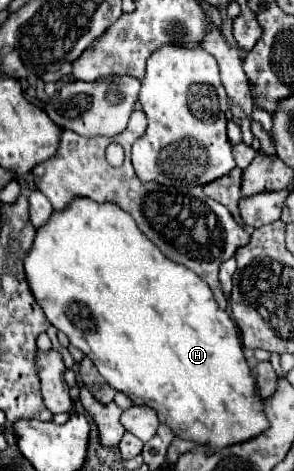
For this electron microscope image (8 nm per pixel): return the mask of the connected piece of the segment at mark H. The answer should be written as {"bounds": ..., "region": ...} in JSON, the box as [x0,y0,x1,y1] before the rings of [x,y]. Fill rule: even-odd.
{"bounds":[25,199,269,453],"region":[[[75,199],[65,211],[61,213],[53,213],[49,223],[43,225],[33,241],[33,249],[29,251],[29,255],[25,257],[25,273],[27,273],[27,281],[29,287],[37,299],[37,303],[43,307],[47,319],[59,329],[63,331],[71,345],[75,345],[77,349],[81,349],[97,367],[97,371],[101,373],[101,377],[105,377],[107,383],[111,383],[117,391],[125,393],[133,405],[145,405],[151,407],[159,421],[165,423],[171,431],[175,431],[175,437],[185,439],[185,441],[195,441],[199,445],[207,447],[207,453],[215,453],[221,451],[223,447],[229,447],[233,443],[241,443],[241,441],[249,441],[251,437],[261,435],[263,431],[269,429],[269,421],[265,417],[263,411],[263,399],[257,393],[257,381],[253,379],[253,371],[247,365],[245,353],[243,353],[243,345],[241,339],[237,335],[237,325],[233,323],[233,319],[221,311],[213,299],[213,293],[209,291],[209,285],[203,283],[193,271],[189,271],[187,267],[181,267],[169,259],[165,259],[165,255],[161,255],[161,251],[157,251],[157,247],[137,229],[137,225],[133,223],[133,217],[129,217],[123,209],[119,209],[115,203],[95,203],[91,199]],[[75,305],[85,305],[91,311],[91,319],[95,323],[95,329],[91,331],[81,331],[73,325],[71,321],[71,307]]]}

